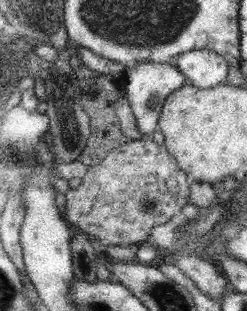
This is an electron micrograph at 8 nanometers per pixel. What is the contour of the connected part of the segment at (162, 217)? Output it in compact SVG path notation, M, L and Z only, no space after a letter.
M152 137L129 139L91 167L78 189L67 191L63 215L86 234L109 241L110 246L139 246L150 240L150 229L163 226L190 203L188 175L177 162Z

